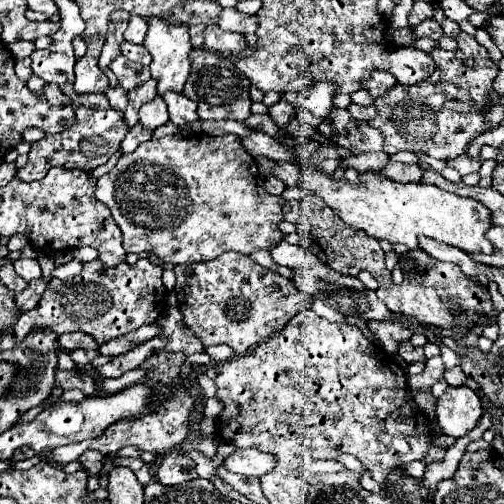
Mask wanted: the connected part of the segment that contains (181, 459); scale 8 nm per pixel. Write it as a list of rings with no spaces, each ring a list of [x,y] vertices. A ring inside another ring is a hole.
[[[172,450],[162,456],[162,462],[156,470],[156,480],[164,486],[176,486],[196,476],[198,474],[194,470],[194,460],[190,456],[184,456],[180,450]]]

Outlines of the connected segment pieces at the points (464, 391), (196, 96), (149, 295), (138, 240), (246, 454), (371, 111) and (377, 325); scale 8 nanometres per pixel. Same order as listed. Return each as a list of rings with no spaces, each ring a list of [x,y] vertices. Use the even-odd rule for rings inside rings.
[[[468,386],[446,388],[436,400],[436,420],[444,434],[460,438],[470,432],[482,416],[480,396]]]
[[[194,48],[190,52],[190,62],[192,62],[192,70],[184,84],[182,94],[198,104],[200,120],[240,120],[242,122],[252,114],[250,112],[252,100],[248,94],[250,80],[238,72],[232,58],[204,48]]]
[[[140,258],[136,264],[118,264],[108,268],[102,260],[86,262],[82,272],[70,280],[52,278],[48,282],[42,300],[34,310],[22,312],[16,322],[16,342],[24,340],[30,330],[52,330],[54,334],[84,332],[90,334],[98,344],[110,338],[124,336],[138,330],[144,324],[152,324],[166,308],[166,288],[162,284],[162,270],[150,260]]]
[[[234,134],[222,136],[164,136],[160,140],[148,140],[134,152],[122,154],[114,170],[96,180],[96,200],[106,204],[124,236],[126,252],[154,252],[160,260],[172,264],[204,262],[234,250],[250,254],[260,248],[272,248],[282,240],[278,224],[282,220],[284,200],[282,196],[266,194],[264,178],[254,164],[254,158],[242,148],[242,142]]]
[[[236,448],[224,460],[224,466],[230,472],[242,474],[242,476],[262,476],[274,468],[274,462],[276,462],[274,456],[268,452],[260,452],[256,448],[248,448],[248,450]]]
[[[350,104],[348,106],[348,112],[352,114],[352,118],[356,118],[356,120],[364,120],[364,122],[368,122],[368,120],[372,120],[374,116],[376,116],[376,108],[370,104],[370,106],[358,106],[358,104]]]
[[[372,320],[372,322],[368,322],[368,328],[378,336],[378,345],[382,346],[382,349],[384,349],[387,354],[396,354],[400,342],[410,340],[412,334],[414,334],[414,332],[412,332],[410,328],[406,328],[404,324],[392,322],[392,320]]]

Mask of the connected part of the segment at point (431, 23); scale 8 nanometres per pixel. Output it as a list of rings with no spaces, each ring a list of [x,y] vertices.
[[[426,19],[424,22],[414,27],[412,34],[416,38],[429,37],[438,41],[443,36],[443,30],[435,19]]]

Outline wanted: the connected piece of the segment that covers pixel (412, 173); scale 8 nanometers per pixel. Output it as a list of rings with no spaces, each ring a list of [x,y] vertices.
[[[390,160],[388,166],[380,174],[388,176],[392,180],[398,180],[398,182],[420,182],[424,172],[418,164],[402,164],[402,162]]]

